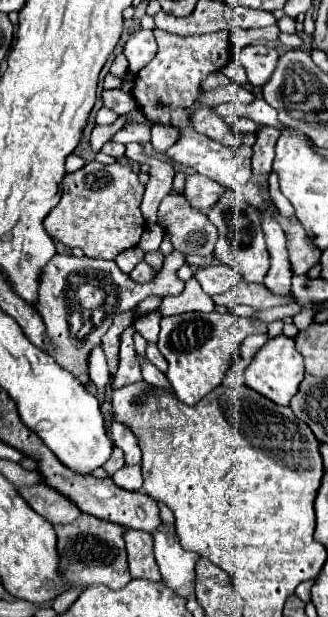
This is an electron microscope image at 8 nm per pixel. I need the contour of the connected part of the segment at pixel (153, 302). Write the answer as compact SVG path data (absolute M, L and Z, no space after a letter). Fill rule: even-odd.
M156 296L145 299L138 305L135 318L139 318L144 314L158 310L161 302L162 298L160 299L160 297Z

